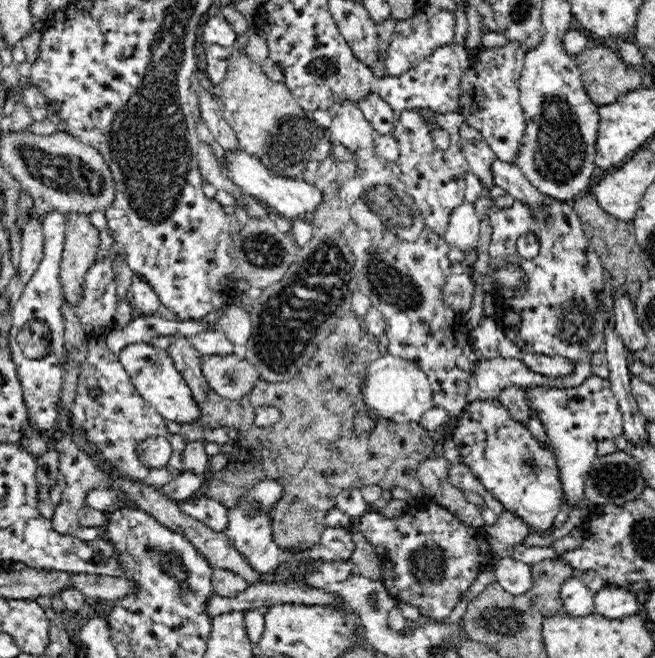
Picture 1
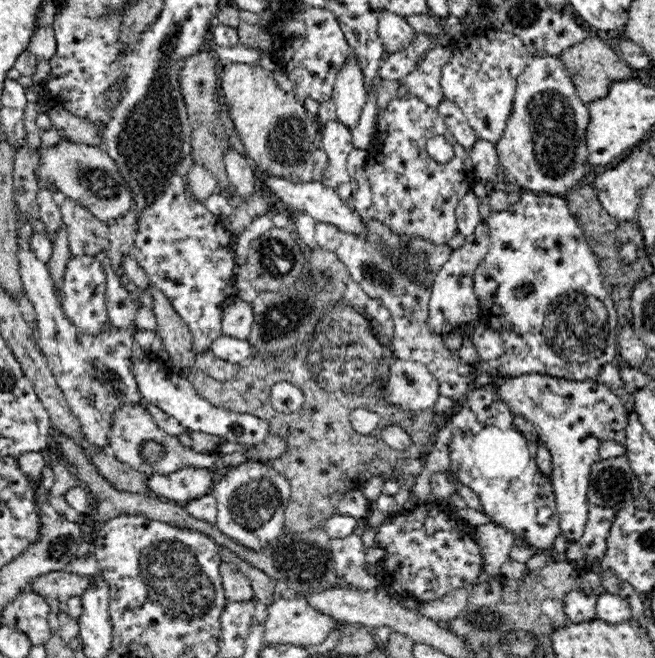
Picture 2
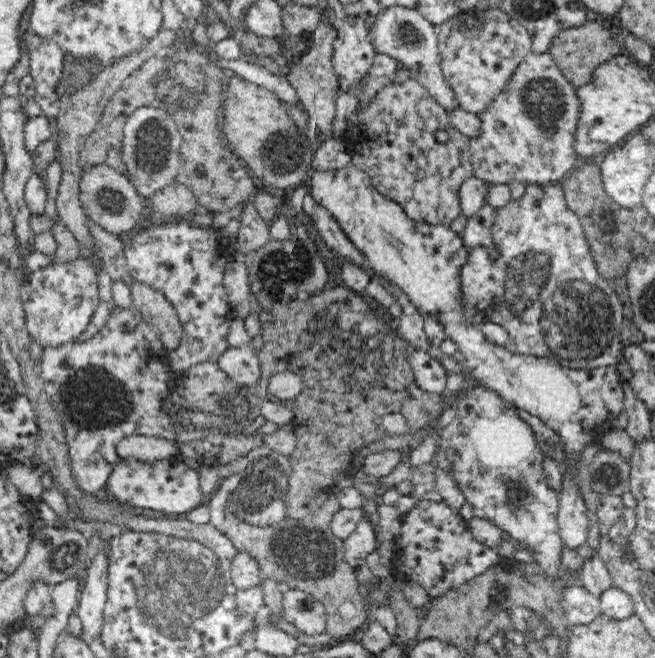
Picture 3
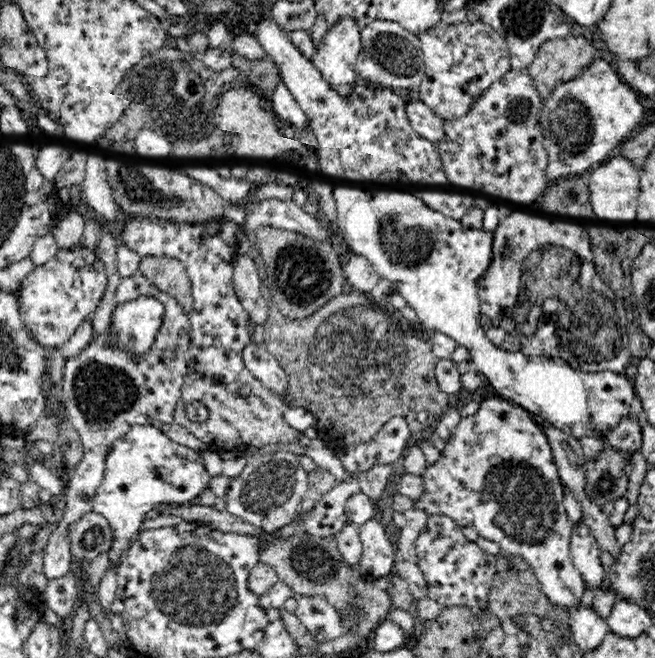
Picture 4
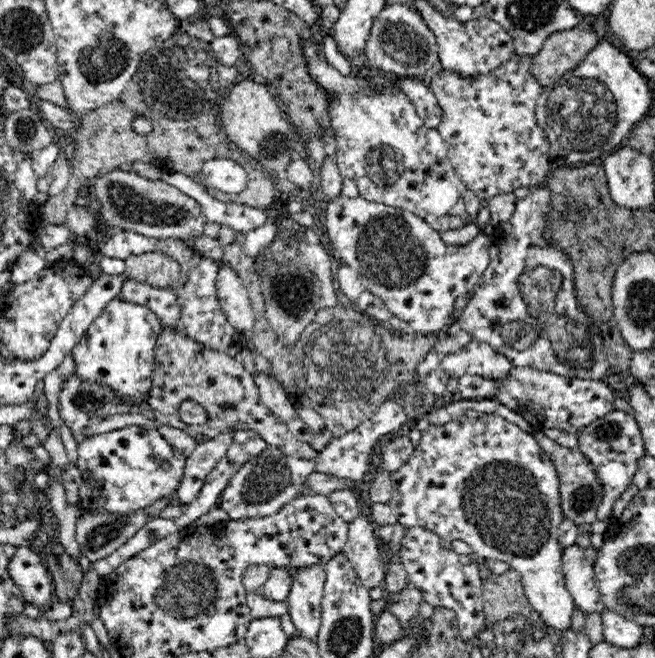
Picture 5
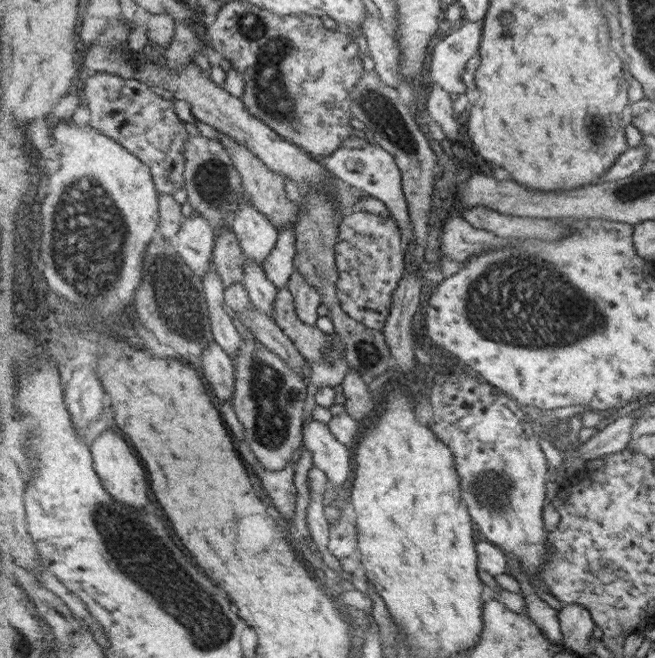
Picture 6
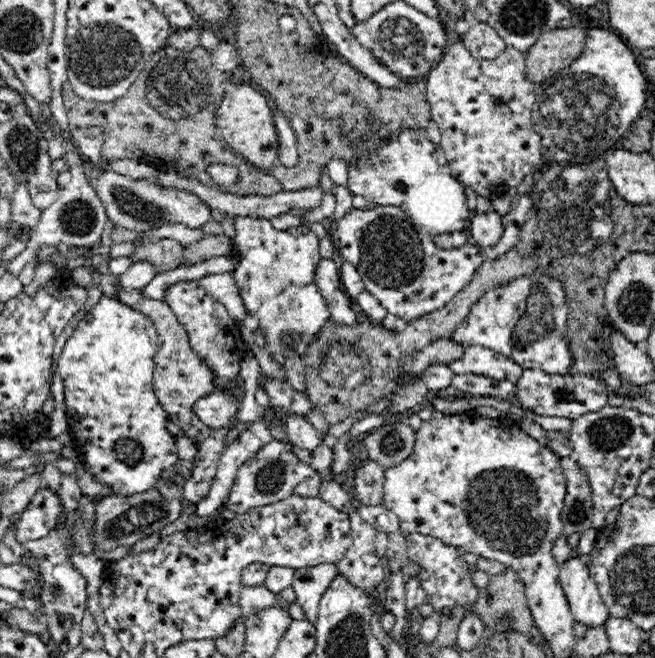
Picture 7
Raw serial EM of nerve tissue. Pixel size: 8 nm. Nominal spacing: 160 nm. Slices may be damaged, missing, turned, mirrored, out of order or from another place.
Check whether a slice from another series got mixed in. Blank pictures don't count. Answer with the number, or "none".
6

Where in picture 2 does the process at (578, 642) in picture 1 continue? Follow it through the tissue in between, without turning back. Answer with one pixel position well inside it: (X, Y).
(599, 656)

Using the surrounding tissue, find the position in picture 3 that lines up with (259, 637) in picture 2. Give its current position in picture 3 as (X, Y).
(261, 627)

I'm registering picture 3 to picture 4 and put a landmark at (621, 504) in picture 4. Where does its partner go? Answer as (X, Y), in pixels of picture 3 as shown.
(612, 498)

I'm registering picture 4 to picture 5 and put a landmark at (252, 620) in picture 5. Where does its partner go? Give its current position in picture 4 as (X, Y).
(263, 618)

